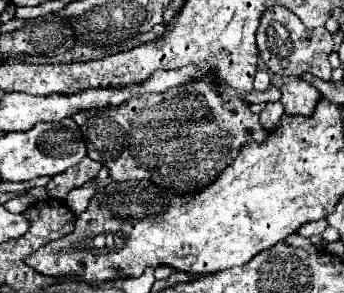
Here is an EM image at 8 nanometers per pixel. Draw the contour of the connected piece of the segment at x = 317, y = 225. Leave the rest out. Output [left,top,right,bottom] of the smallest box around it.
[297,221,327,237]

